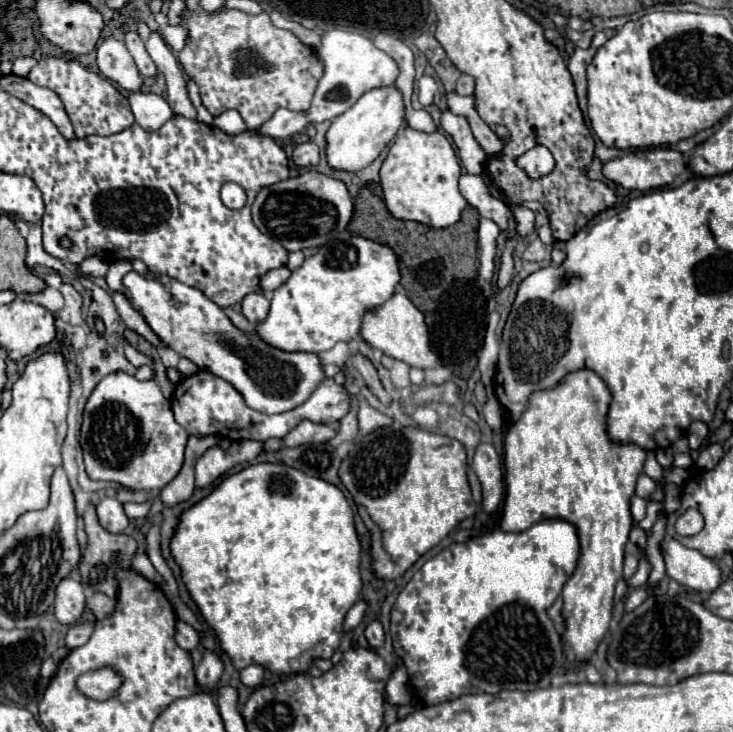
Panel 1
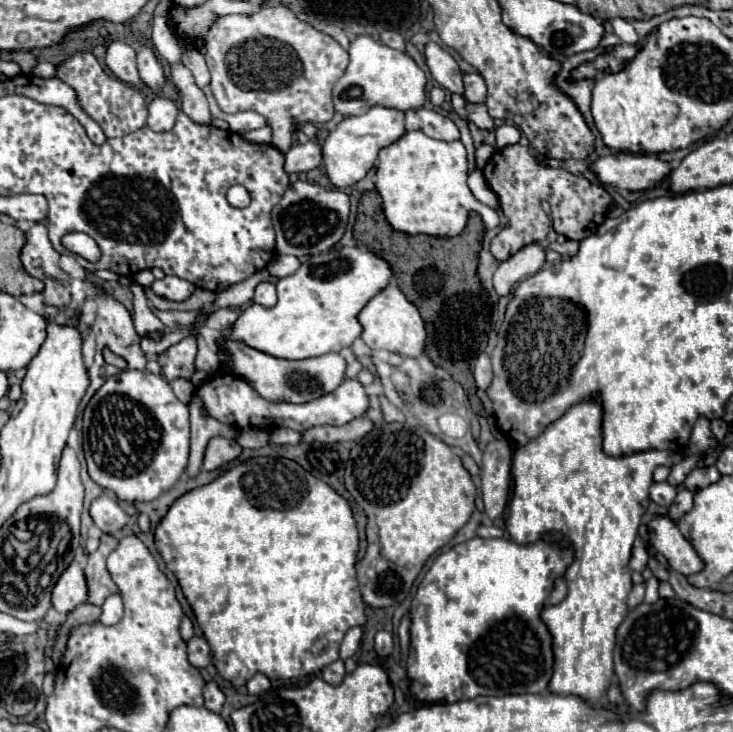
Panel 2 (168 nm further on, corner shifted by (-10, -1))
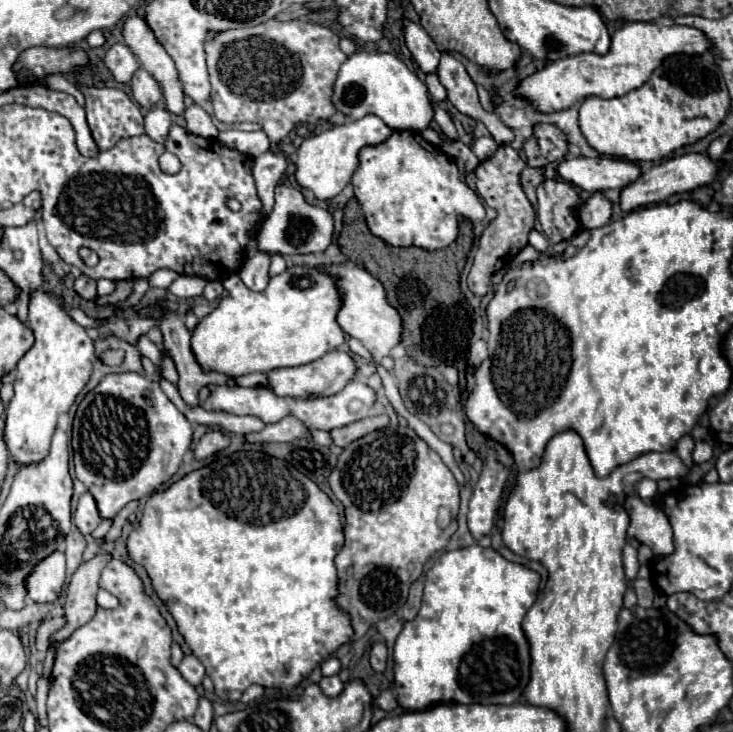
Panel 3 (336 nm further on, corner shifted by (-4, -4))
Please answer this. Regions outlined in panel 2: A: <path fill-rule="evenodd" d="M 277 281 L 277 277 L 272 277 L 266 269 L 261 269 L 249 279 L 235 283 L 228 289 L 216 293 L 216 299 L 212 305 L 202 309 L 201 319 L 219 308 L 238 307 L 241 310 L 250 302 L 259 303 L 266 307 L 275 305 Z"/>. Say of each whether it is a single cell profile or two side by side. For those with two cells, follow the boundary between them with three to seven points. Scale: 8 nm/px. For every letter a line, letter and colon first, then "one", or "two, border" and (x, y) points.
A: two, border (275, 283), (271, 280), (261, 280), (254, 287), (252, 301)

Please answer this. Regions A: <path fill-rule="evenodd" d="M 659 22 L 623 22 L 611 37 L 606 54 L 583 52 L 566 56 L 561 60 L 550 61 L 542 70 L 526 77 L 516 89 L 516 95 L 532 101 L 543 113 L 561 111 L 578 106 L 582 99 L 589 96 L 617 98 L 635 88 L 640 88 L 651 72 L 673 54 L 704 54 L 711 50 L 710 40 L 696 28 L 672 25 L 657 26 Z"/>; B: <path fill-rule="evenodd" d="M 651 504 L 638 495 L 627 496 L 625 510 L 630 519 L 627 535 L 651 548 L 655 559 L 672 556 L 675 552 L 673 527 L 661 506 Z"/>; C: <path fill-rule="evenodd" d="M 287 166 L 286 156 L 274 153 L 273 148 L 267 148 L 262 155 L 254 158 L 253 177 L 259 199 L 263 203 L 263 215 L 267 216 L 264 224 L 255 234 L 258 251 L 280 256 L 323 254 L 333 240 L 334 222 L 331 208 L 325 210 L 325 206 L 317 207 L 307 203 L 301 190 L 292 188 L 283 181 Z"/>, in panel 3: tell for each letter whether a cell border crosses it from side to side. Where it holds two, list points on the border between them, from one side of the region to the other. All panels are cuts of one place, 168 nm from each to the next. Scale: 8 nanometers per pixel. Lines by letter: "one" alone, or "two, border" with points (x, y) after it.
A: one
B: one
C: two, border (283, 181), (273, 190), (273, 205), (267, 216)

